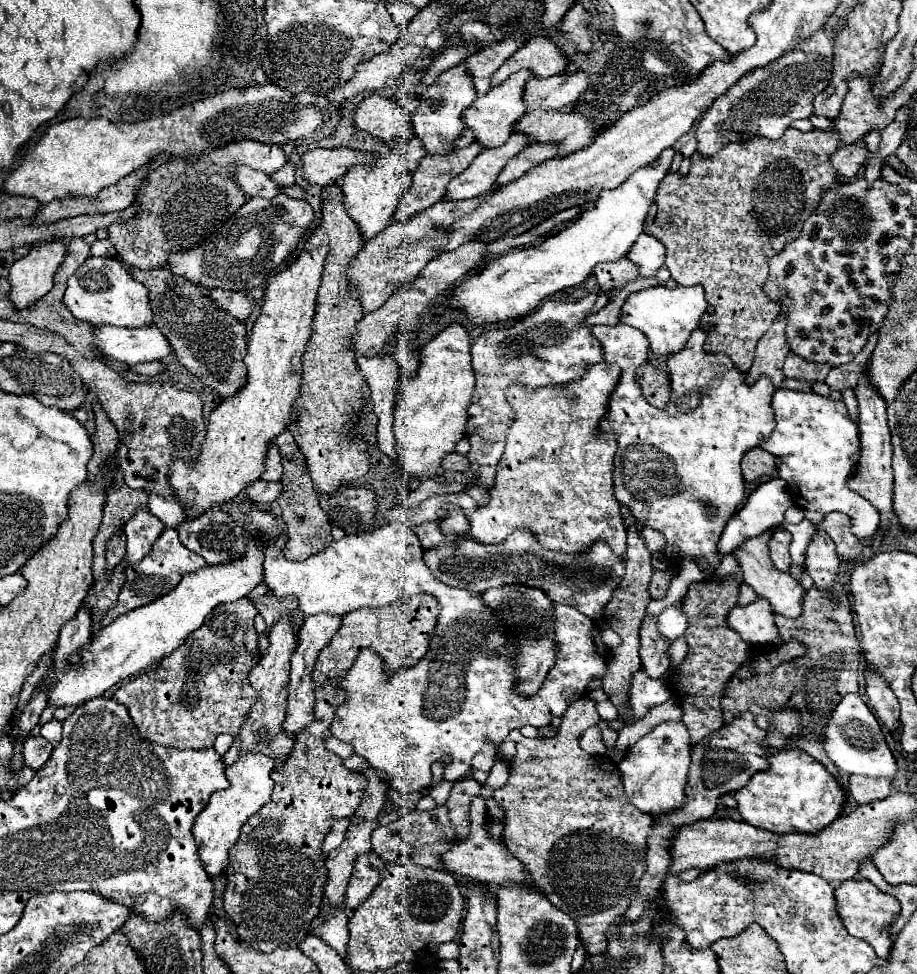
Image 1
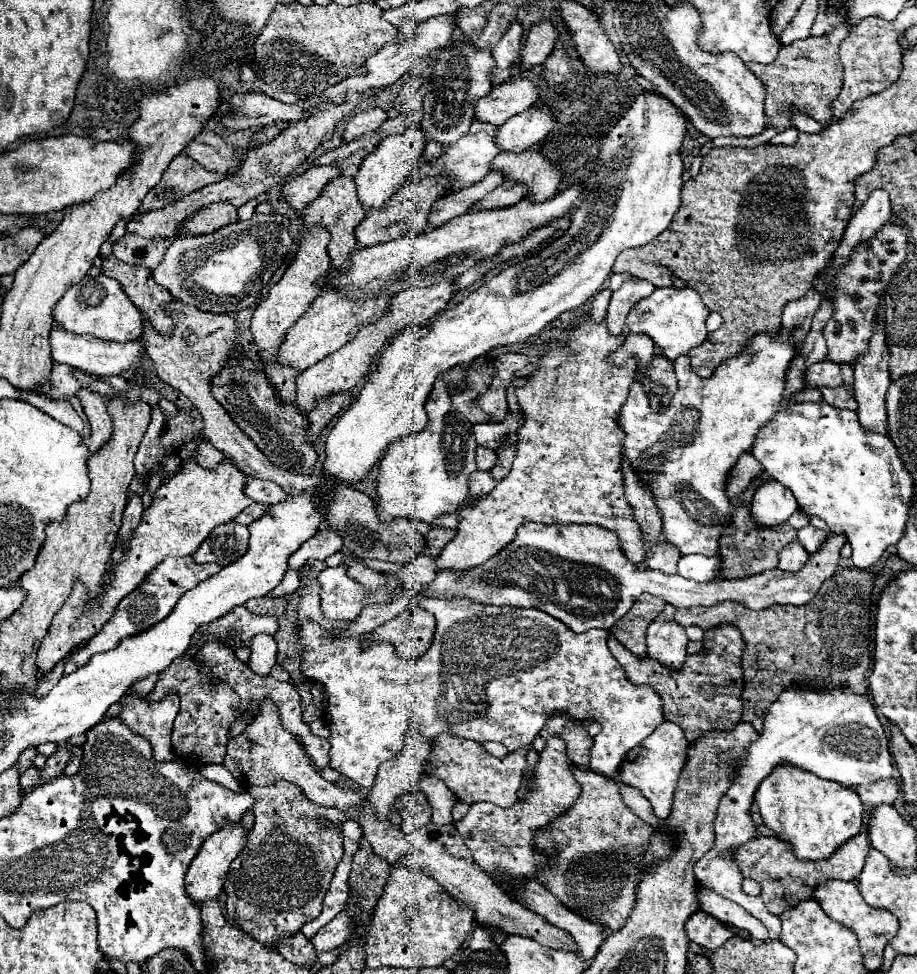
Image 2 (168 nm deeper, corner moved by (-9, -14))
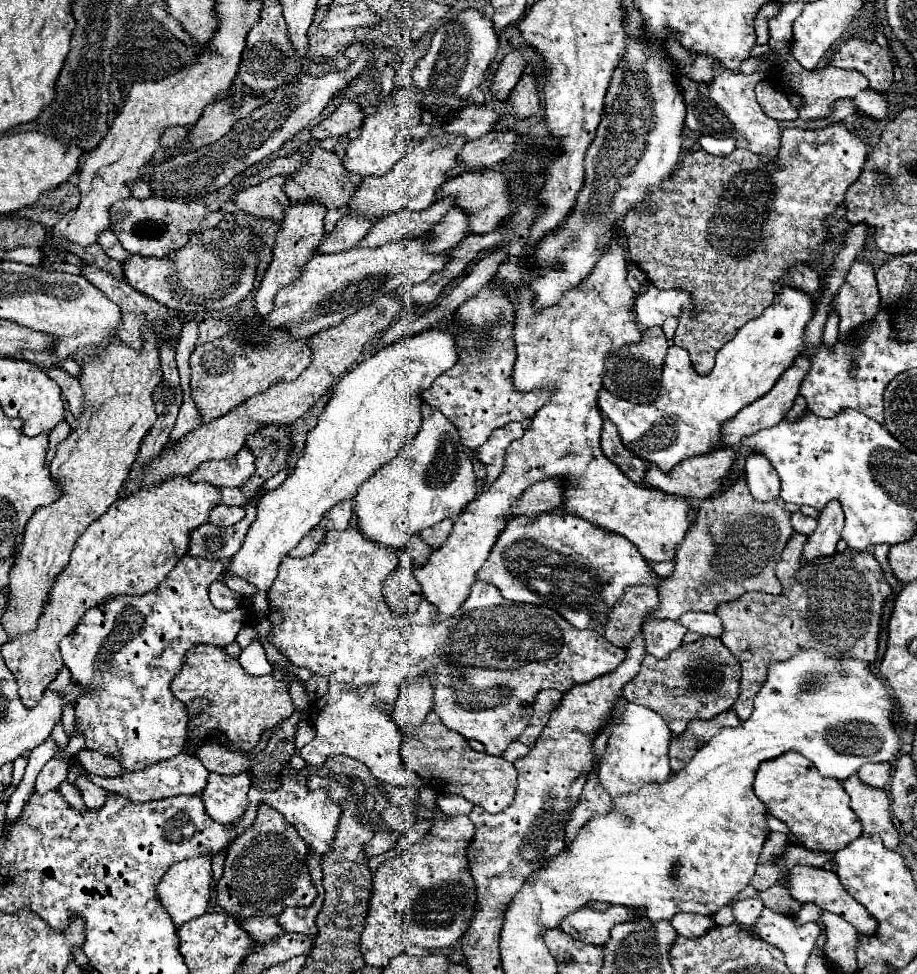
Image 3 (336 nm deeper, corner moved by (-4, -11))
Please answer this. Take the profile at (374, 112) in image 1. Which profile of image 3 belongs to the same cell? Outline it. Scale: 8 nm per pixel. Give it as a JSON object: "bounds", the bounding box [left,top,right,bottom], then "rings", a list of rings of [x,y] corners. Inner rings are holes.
{"bounds":[312,101,364,141],"rings":[[[344,101],[328,119],[324,119],[320,125],[312,129],[314,139],[324,141],[328,137],[342,137],[354,129],[360,129],[364,123],[364,113],[358,103]]]}

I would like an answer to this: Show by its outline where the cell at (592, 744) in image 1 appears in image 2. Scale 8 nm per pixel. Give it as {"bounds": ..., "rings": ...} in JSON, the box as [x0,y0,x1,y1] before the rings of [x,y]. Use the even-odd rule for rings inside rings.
{"bounds":[531,712,593,766],"rings":[[[563,712],[553,714],[549,718],[549,724],[545,724],[545,728],[535,736],[531,746],[537,752],[541,752],[547,738],[551,738],[551,736],[561,736],[565,740],[567,754],[573,762],[577,762],[579,766],[589,764],[589,748],[591,748],[593,740],[579,720],[575,720],[573,716],[565,716]]]}

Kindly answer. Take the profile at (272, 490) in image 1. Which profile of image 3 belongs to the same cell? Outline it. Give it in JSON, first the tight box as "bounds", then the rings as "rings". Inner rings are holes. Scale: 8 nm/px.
{"bounds":[210,505,246,527],"rings":[[[218,505],[218,507],[212,509],[212,513],[210,513],[210,523],[228,527],[228,525],[236,525],[244,515],[246,515],[246,509],[244,509],[244,507]]]}

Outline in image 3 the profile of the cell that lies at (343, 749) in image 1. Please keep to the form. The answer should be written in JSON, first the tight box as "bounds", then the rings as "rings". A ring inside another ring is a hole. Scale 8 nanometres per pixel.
{"bounds":[170,645,295,751],"rings":[[[194,645],[188,651],[184,667],[174,677],[170,689],[182,703],[188,703],[196,697],[210,699],[210,707],[204,709],[196,719],[192,719],[188,727],[192,735],[204,739],[220,729],[242,751],[252,751],[258,745],[262,731],[274,729],[284,721],[284,717],[290,717],[295,711],[288,685],[284,681],[272,675],[248,675],[240,667],[238,659],[230,657],[222,647],[216,645]]]}

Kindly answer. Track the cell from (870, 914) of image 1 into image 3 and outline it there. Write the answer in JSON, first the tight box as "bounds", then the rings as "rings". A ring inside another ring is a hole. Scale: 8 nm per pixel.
{"bounds":[788,867,878,935],"rings":[[[800,867],[792,871],[792,877],[788,877],[788,885],[792,891],[792,897],[800,903],[814,903],[820,905],[822,909],[840,915],[846,919],[850,925],[854,925],[862,935],[874,935],[878,931],[878,921],[872,919],[872,915],[844,889],[840,879],[836,877],[834,871],[830,869],[820,869],[820,867]]]}

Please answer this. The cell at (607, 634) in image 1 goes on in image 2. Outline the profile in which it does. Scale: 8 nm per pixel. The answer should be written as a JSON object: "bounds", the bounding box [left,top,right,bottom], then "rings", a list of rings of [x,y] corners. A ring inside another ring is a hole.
{"bounds":[609,626,745,742],"rings":[[[719,626],[713,630],[705,630],[703,650],[699,654],[687,656],[683,668],[677,672],[669,672],[663,664],[657,664],[653,658],[639,660],[635,654],[629,654],[613,636],[609,638],[609,650],[623,664],[627,678],[637,686],[653,688],[663,700],[663,716],[669,722],[675,722],[683,728],[689,742],[695,742],[701,734],[709,730],[729,730],[741,720],[743,702],[743,670],[741,670],[741,654],[745,642],[735,626]]]}

